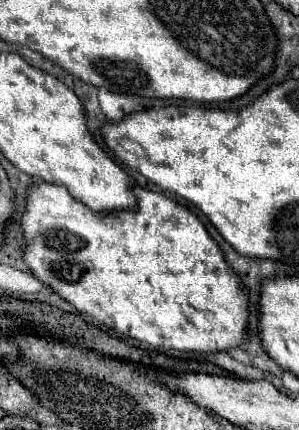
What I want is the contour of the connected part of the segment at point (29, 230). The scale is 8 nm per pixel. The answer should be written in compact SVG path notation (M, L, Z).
M51 182L29 184L19 228L25 238L23 260L33 276L81 314L149 346L193 352L221 352L239 346L245 340L247 294L225 264L217 242L207 234L201 220L175 200L139 186L133 188L133 194L137 198L133 210L105 214L89 210L63 186Z

